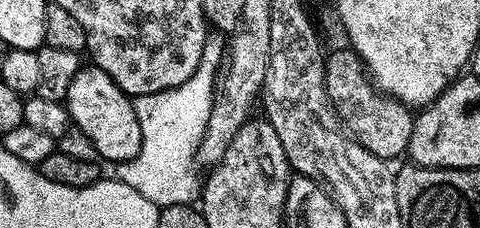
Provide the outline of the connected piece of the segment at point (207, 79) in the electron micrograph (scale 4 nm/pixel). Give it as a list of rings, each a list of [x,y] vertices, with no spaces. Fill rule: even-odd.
[[[209,39],[202,49],[201,63],[185,83],[169,91],[134,98],[142,147],[133,160],[116,166],[115,175],[159,208],[192,204],[198,198],[201,183],[195,171],[197,151],[209,121],[215,78],[224,54],[224,44]]]

